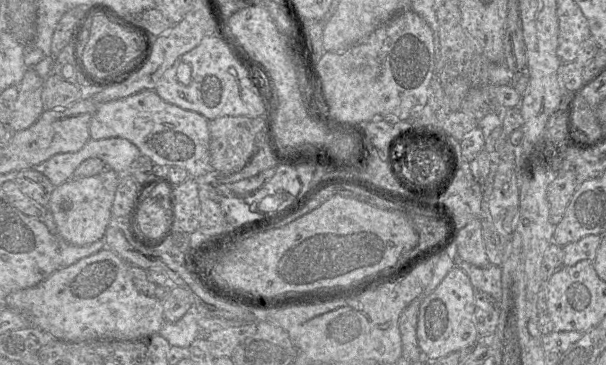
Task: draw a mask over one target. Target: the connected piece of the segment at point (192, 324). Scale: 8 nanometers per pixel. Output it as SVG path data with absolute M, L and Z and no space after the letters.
M194 307L177 322L165 321L159 334L164 337L171 346L188 348L191 343L201 336L199 327L199 311Z

